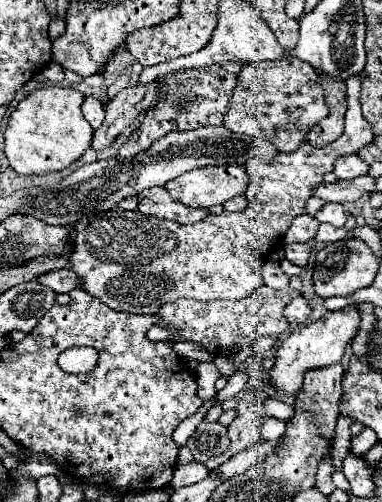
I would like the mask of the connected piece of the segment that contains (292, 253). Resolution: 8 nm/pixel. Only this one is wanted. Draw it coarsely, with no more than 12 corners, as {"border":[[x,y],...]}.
{"border":[[299,242],[285,244],[285,256],[305,266],[309,246]]}

